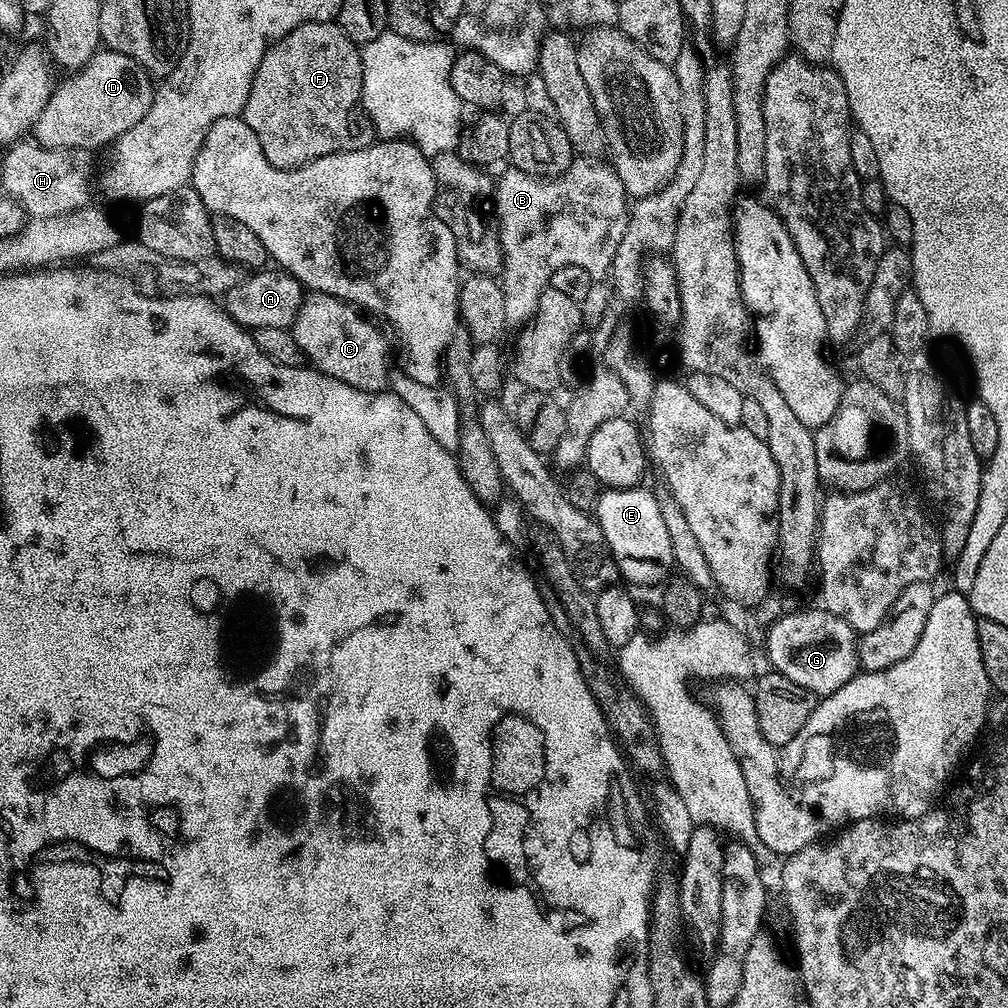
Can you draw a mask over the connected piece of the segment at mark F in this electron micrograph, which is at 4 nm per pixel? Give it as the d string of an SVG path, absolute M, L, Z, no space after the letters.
M339 23L303 24L268 45L254 74L254 82L250 86L242 118L258 137L258 146L262 146L262 154L276 168L300 168L311 160L335 152L349 152L369 143L374 129L371 123L362 119L360 95L363 81L364 58L361 49L340 29Z

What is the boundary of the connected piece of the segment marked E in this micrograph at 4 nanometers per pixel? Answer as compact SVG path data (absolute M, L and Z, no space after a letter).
M644 486L635 488L608 488L601 491L594 511L597 522L606 534L612 556L620 567L620 575L629 585L663 585L676 568L674 550L670 546L670 534L662 520L662 513L655 495Z

